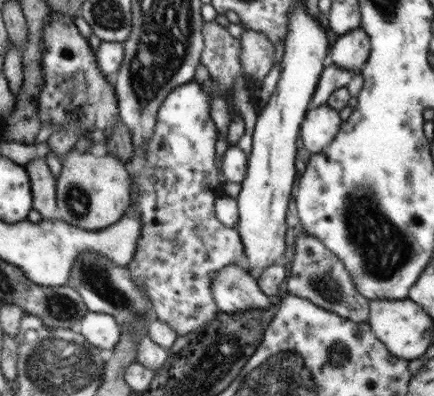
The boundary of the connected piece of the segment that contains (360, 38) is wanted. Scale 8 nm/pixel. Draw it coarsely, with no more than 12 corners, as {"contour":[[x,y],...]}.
{"contour":[[362,28],[338,37],[330,59],[361,71],[370,53]]}

